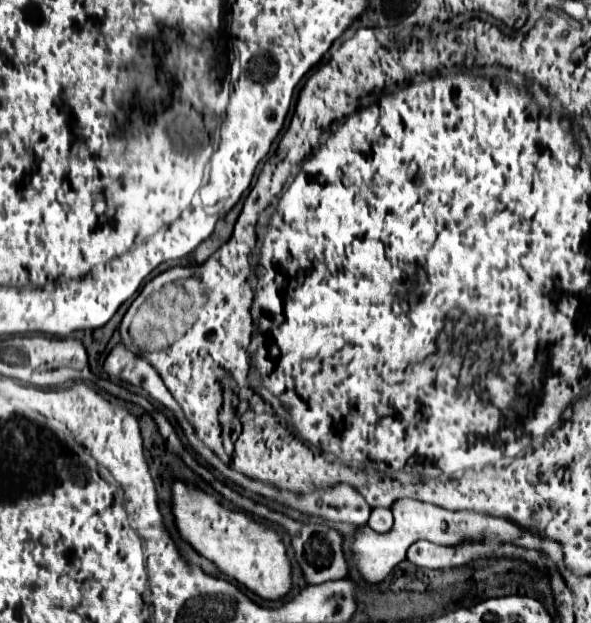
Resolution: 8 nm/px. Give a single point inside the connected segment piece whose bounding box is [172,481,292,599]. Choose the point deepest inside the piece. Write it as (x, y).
(254, 554)

